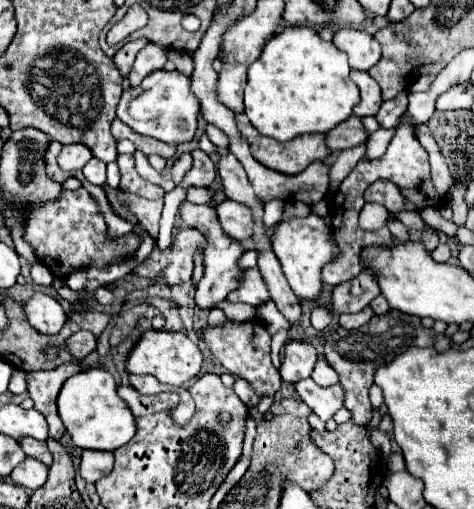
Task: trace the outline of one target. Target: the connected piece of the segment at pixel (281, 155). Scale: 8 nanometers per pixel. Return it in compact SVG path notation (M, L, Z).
M245 113L235 115L235 119L237 119L237 129L249 141L249 145L259 147L251 149L253 157L261 161L261 165L273 171L285 175L297 175L305 171L307 165L315 161L325 161L331 155L323 135L301 135L293 141L277 143L277 139L265 139L263 135L257 135L257 129L249 123Z

